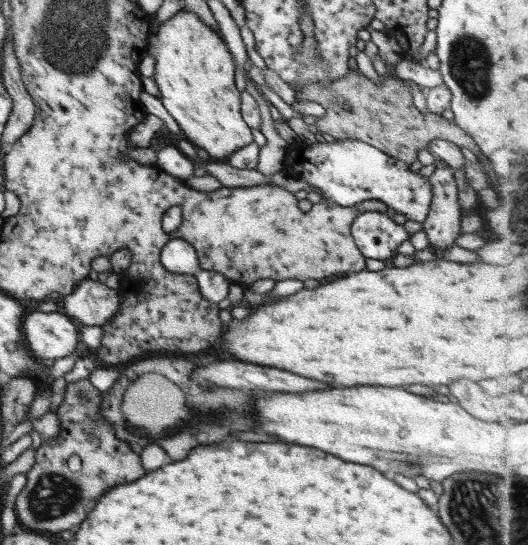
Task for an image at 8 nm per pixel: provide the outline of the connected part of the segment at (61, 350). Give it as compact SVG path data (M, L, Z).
M58 311L31 312L23 319L22 340L33 359L69 358L78 347L79 325Z

